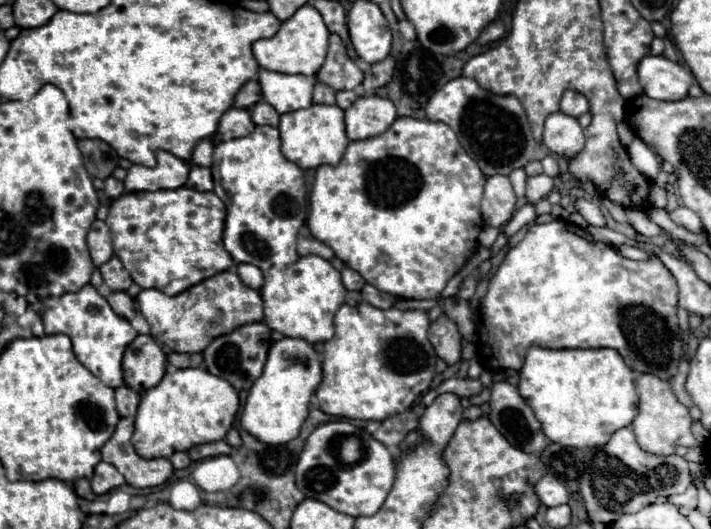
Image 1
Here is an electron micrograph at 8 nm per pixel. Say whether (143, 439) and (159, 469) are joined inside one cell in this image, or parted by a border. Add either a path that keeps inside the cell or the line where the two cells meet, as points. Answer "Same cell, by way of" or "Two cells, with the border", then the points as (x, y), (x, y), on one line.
Two cells, with the border (134, 419), (133, 436), (131, 439), (131, 443), (134, 447), (134, 450), (136, 451), (136, 454), (145, 459), (158, 459), (161, 457), (170, 459)

